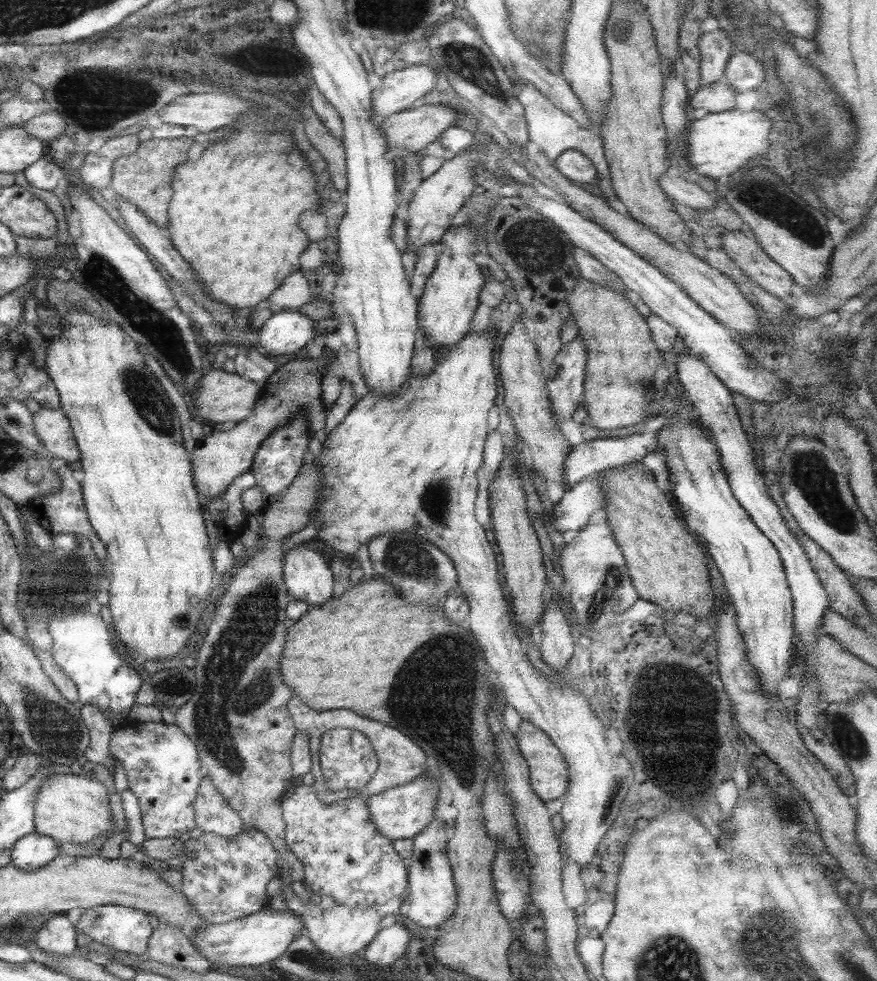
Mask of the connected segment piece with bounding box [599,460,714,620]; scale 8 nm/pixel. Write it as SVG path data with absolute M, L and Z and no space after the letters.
M641 461L623 464L599 473L602 492L605 497L606 521L614 533L618 547L622 550L625 565L634 582L634 588L640 598L660 606L664 612L684 610L697 620L704 620L714 608L714 591L708 573L708 558L704 546L686 530L678 519L670 499L656 486L653 473Z

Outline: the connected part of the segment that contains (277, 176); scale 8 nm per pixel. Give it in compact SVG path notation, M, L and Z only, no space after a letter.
M264 121L258 124L249 124L238 129L238 132L230 134L228 140L216 142L212 146L208 146L201 154L199 160L184 162L176 168L173 180L171 182L173 195L169 203L168 212L168 233L172 245L182 254L182 259L188 264L192 264L196 270L197 278L200 278L203 288L211 298L215 298L219 302L223 302L232 309L258 308L266 305L267 298L272 295L284 282L284 278L295 274L300 270L300 257L308 248L310 240L304 234L304 230L300 228L300 216L308 210L318 210L320 208L320 198L316 192L316 178L312 174L310 164L306 162L306 158L302 155L302 151L296 148L296 141L292 139L290 129L286 129L284 125L280 126L274 121Z

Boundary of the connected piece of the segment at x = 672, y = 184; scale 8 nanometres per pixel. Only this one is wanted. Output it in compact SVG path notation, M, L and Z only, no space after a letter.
M673 171L664 172L660 176L659 183L668 198L682 202L684 206L696 210L708 210L708 208L716 206L712 193L706 192L697 184L687 181L681 174Z

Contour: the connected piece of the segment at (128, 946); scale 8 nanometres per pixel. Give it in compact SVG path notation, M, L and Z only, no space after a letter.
M118 905L84 909L74 926L78 932L82 932L92 941L113 948L117 952L126 952L126 954L138 956L145 954L148 938L150 938L153 930L152 924L150 924L150 915L144 910Z

